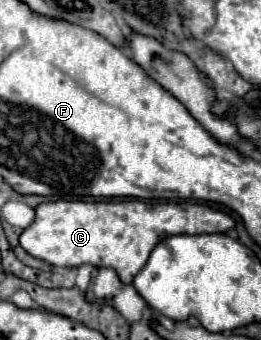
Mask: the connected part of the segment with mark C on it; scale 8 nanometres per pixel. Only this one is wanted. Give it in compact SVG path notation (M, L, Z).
M111 199L111 201L49 201L49 203L41 203L41 205L35 207L35 219L33 219L33 223L31 223L27 229L23 229L23 233L19 235L19 245L21 245L29 255L33 255L33 257L37 257L37 259L43 259L43 261L47 261L49 265L55 265L55 267L79 267L79 265L85 265L85 263L95 265L95 267L111 267L111 269L117 271L121 283L131 285L131 283L133 283L133 277L143 269L143 265L145 265L147 259L149 259L149 253L153 251L153 247L155 247L159 241L163 241L163 239L167 239L167 237L171 237L171 235L183 235L183 233L185 233L185 235L225 233L225 231L229 231L229 229L233 229L233 227L235 227L235 221L233 221L229 215L225 215L225 213L221 213L221 211L215 211L215 209L207 207L207 205L197 205L197 203L145 203L145 201L139 201L139 199Z

